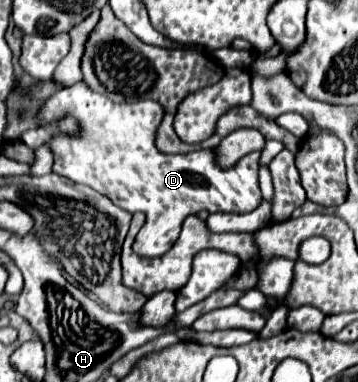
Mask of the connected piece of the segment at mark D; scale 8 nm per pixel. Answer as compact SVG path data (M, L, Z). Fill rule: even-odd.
M79 82L77 86L63 88L49 98L49 102L45 104L45 108L41 112L41 126L49 124L61 116L67 116L67 114L75 116L81 122L81 134L79 134L79 138L59 134L57 138L53 138L49 142L49 146L55 152L53 172L69 178L73 182L91 186L93 190L105 194L107 198L113 198L113 202L127 212L141 210L145 214L145 224L139 230L135 244L133 244L133 250L139 256L155 258L155 256L165 254L177 240L179 226L183 224L183 220L189 214L197 214L199 210L207 210L211 214L213 212L243 214L243 212L253 212L261 204L261 190L259 190L259 182L257 182L261 152L251 152L251 154L243 156L235 164L233 170L221 170L215 164L211 150L199 150L199 152L191 152L191 154L161 154L155 148L155 134L163 120L163 108L161 108L161 104L157 104L153 100L141 100L141 102L133 102L133 104L115 104L109 98L89 90L85 86L85 82Z

